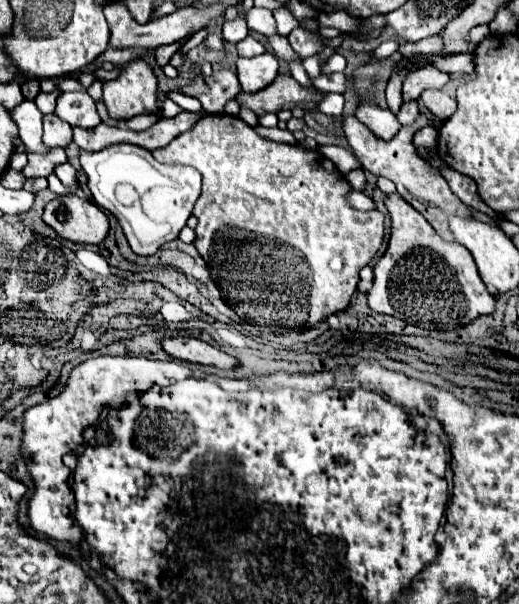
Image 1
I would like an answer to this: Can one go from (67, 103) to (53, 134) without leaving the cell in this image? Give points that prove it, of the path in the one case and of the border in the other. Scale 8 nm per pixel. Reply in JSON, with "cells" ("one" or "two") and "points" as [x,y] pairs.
{"cells":"two","points":[[54,113],[55,115],[58,115],[58,118],[60,118],[60,120],[65,120],[68,124],[70,124],[70,126],[72,126],[73,129]]}

